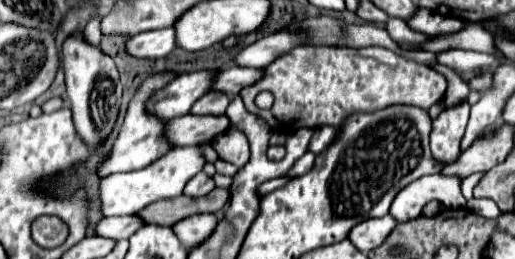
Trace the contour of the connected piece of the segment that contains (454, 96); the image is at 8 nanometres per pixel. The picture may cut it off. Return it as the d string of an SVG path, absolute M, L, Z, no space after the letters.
M432 63L430 67L436 69L436 71L442 71L442 73L448 77L448 89L446 89L448 95L446 95L446 99L444 99L444 107L446 107L446 109L456 107L456 105L460 105L460 103L464 103L464 101L468 99L470 87L468 87L468 83L466 83L460 75L456 75L450 67L446 67L446 65L442 65L442 63Z

